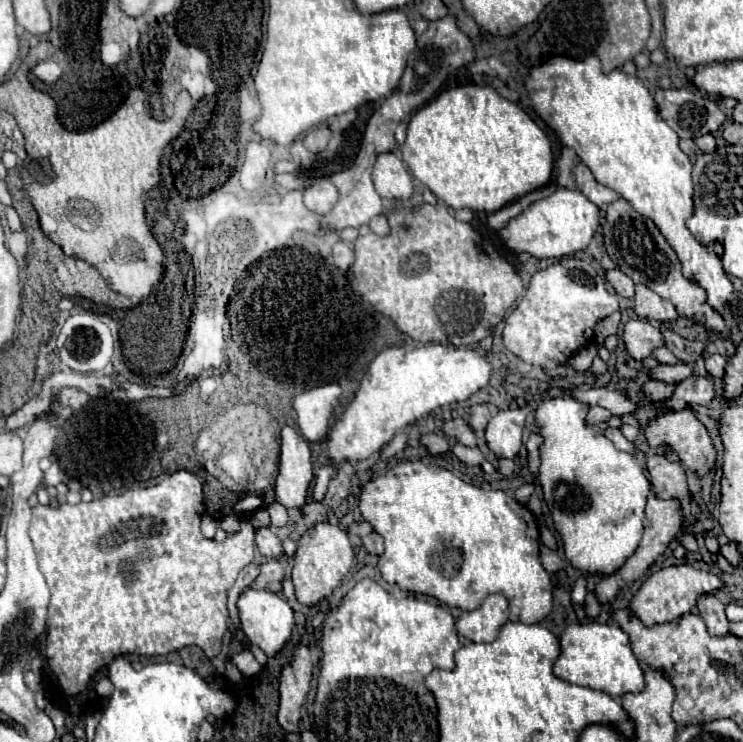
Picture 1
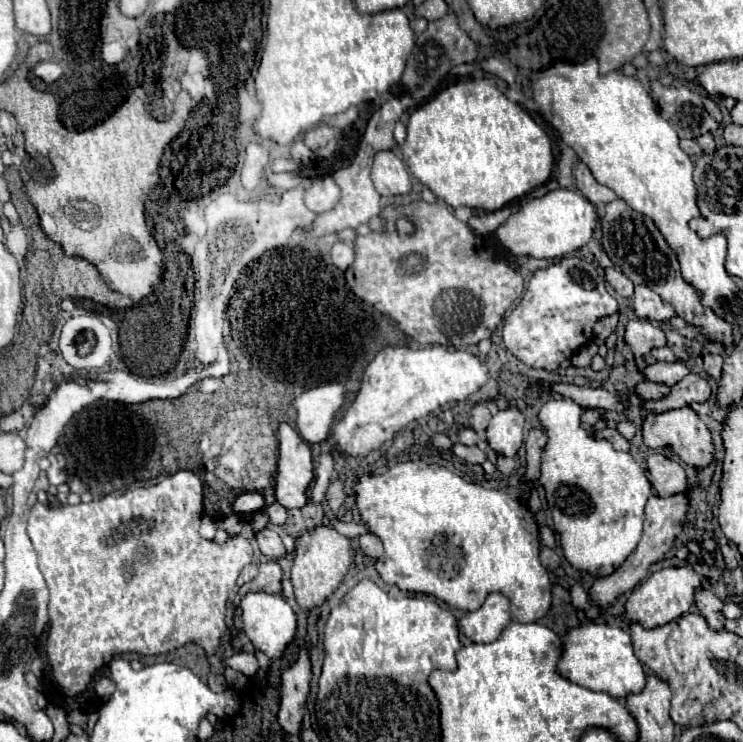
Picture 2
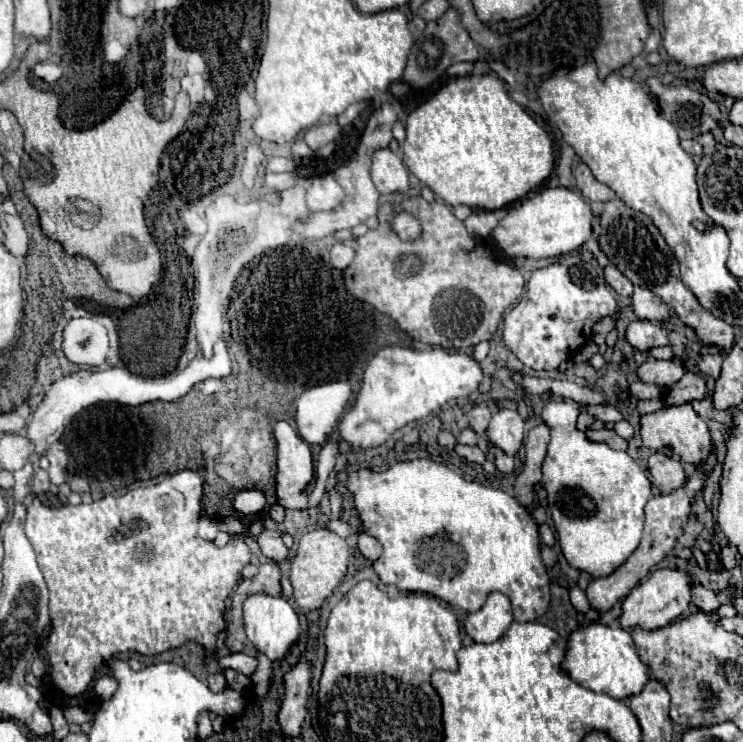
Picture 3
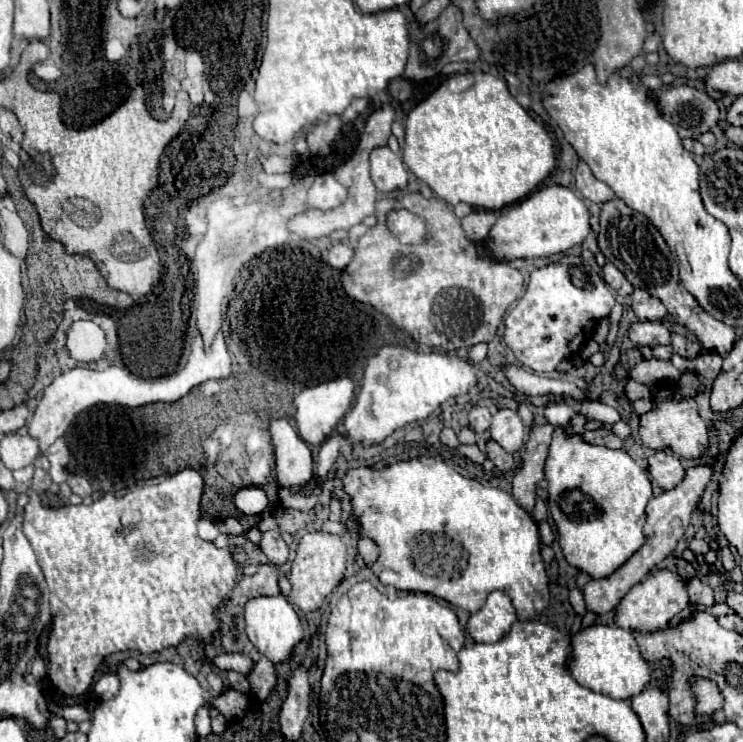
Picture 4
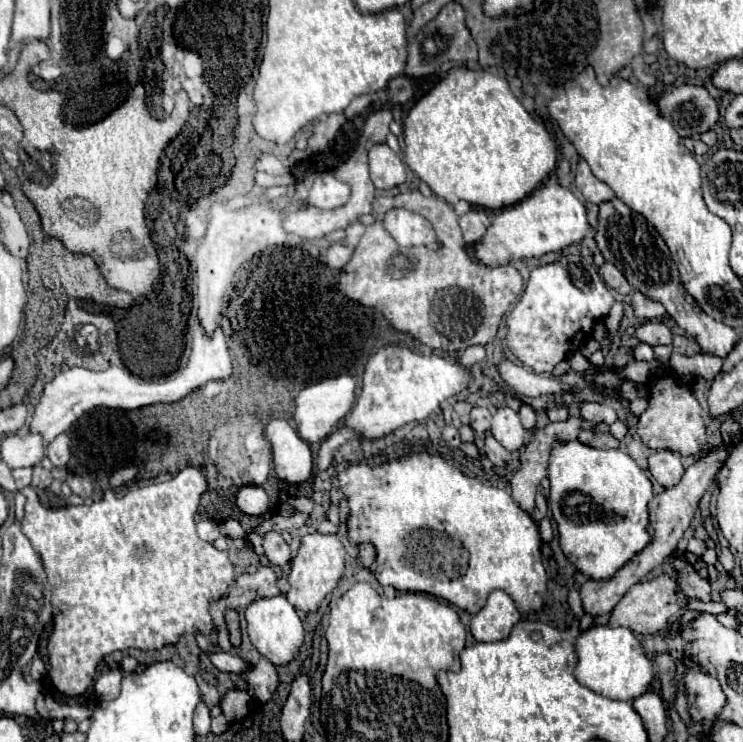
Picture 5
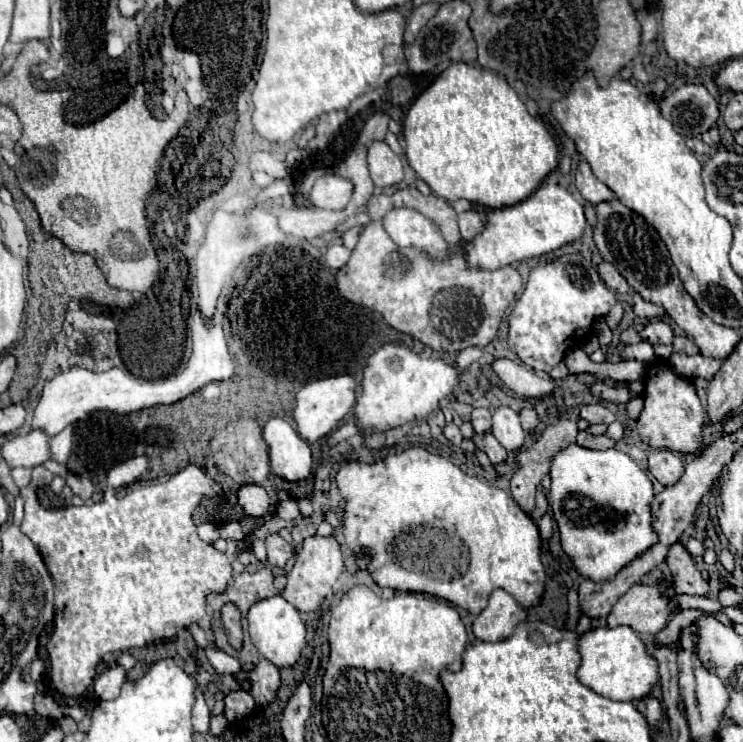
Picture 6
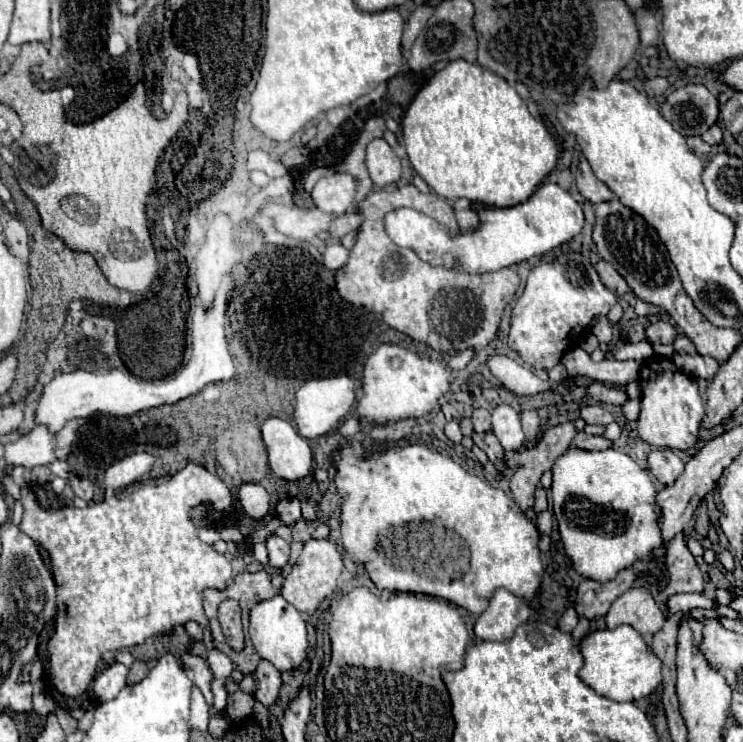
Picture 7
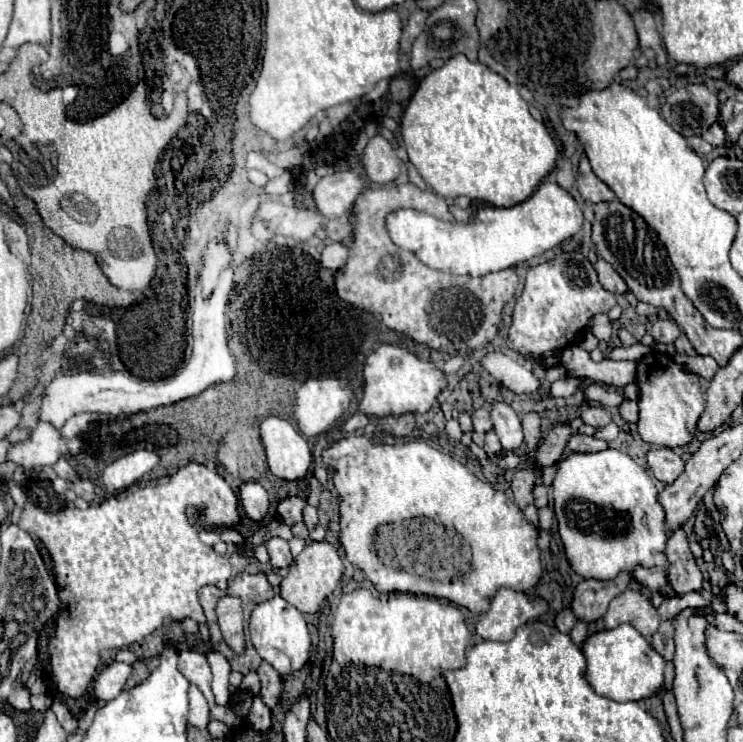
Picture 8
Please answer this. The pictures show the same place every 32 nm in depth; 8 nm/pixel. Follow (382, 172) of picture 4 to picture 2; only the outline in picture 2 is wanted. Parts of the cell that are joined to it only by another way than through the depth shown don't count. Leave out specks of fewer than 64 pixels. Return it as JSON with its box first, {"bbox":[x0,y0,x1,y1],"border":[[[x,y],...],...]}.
{"bbox":[372,150,412,196],"border":[[[392,150],[378,152],[372,166],[372,182],[380,196],[408,196],[412,192],[410,174]]]}

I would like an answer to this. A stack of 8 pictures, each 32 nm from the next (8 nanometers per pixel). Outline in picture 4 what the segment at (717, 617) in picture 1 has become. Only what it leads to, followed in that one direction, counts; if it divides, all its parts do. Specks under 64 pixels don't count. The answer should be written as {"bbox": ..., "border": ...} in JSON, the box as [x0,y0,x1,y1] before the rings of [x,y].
{"bbox":[688,578,716,606],"border":[[[698,578],[688,580],[688,594],[690,594],[692,604],[702,604],[702,606],[714,606],[716,604],[712,588]]]}

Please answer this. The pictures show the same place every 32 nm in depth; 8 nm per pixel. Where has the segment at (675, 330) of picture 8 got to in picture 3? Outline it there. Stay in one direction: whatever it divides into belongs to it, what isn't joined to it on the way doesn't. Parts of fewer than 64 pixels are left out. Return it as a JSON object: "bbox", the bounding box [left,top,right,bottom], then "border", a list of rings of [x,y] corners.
{"bbox":[626,320,668,352],"border":[[[634,320],[626,330],[626,340],[636,352],[648,352],[654,346],[666,346],[668,336],[662,326],[656,326],[648,320]]]}

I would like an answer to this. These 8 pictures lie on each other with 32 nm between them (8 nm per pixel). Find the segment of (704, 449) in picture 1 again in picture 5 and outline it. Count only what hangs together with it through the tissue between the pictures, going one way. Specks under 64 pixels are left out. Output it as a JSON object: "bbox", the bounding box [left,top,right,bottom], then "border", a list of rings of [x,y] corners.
{"bbox":[638,376,706,456],"border":[[[672,376],[656,378],[650,384],[648,410],[638,420],[638,434],[642,442],[652,450],[660,450],[662,446],[686,456],[700,454],[706,446],[706,426],[700,416],[700,404],[696,396]]]}

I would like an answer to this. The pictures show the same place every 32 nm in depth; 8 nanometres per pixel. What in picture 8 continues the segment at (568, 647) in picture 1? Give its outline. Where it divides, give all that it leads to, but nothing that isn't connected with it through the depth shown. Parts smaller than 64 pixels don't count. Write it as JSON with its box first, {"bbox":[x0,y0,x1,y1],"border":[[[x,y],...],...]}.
{"bbox":[582,624,664,702],"border":[[[630,624],[588,636],[582,644],[582,652],[586,658],[584,678],[600,696],[610,700],[628,702],[650,698],[664,684],[664,658],[656,654],[650,642]]]}

